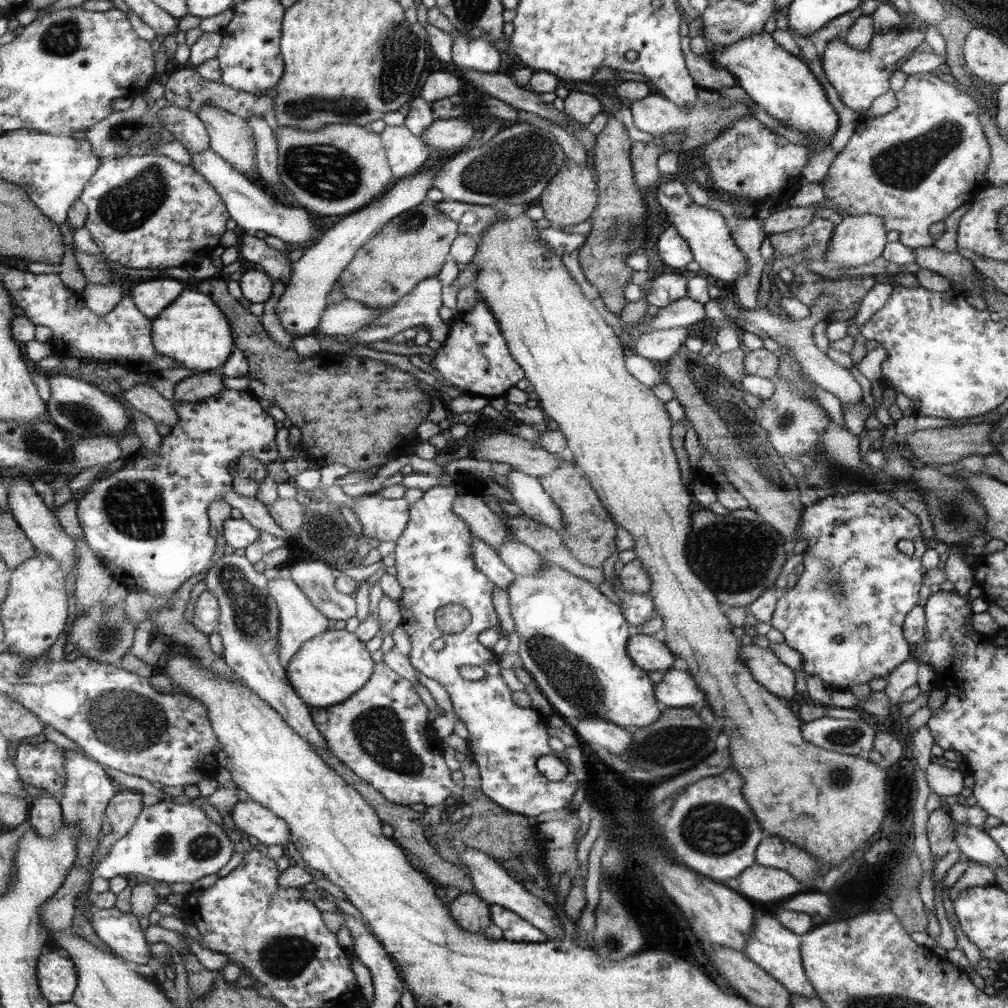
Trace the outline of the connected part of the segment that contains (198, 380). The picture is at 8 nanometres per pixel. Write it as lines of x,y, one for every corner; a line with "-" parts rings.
215,371
196,372
175,384
173,398
191,403
206,400
224,390
224,378
224,373

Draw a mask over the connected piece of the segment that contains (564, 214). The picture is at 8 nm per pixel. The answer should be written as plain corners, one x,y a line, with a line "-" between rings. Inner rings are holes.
566,158
564,166
560,167
558,174
550,180
546,190
543,191
539,205
544,209
545,218
552,227
563,229
566,226
586,222
596,208
596,180
592,170
588,170
588,165
582,166

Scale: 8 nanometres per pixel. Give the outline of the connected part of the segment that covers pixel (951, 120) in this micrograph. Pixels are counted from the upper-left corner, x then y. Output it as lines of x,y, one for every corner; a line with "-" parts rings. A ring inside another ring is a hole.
933,73
926,74
910,74
908,75
905,85
895,92
898,107
893,112
880,117
861,119
857,124
854,134
850,137
844,149
839,152
832,161
829,171
827,172
828,179
822,182
824,195
826,200
822,204
812,204
812,206
792,206
784,210
778,210
770,214
764,220
764,230
769,235
777,235
780,232
788,232
800,227
804,227
816,218
816,211
821,207
832,208
832,204
840,205
848,214
852,216
860,216
864,214
876,214
882,218
887,230
898,230
900,243
910,248
922,248
932,246
934,239
930,236
932,231
931,226
935,222
944,221
947,216
950,216
954,210
958,210
960,206
972,202
974,195
981,190
984,190
988,184
984,181
984,174
988,170
989,161
991,158
991,146
989,145
986,135
984,135
983,127
979,122
979,107
976,102
967,93
963,93
954,85
941,80

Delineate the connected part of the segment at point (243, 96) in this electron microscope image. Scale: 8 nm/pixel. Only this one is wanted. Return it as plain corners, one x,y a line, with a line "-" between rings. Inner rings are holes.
181,66
168,74
164,78
164,97
168,104
176,105
180,108
186,108
197,114
204,103
214,103
218,108
226,112
234,113
235,116
247,120
250,116
265,117
266,113
274,109
274,98
260,93
249,93
236,90
226,86
222,81
212,82
202,78
199,72
190,67

